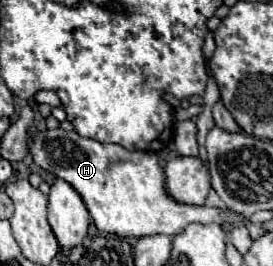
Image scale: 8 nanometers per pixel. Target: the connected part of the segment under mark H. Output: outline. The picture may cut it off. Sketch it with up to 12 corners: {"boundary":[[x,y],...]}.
{"boundary":[[62,128],[30,134],[40,170],[118,238],[226,230],[236,212],[174,202],[154,152]]}

